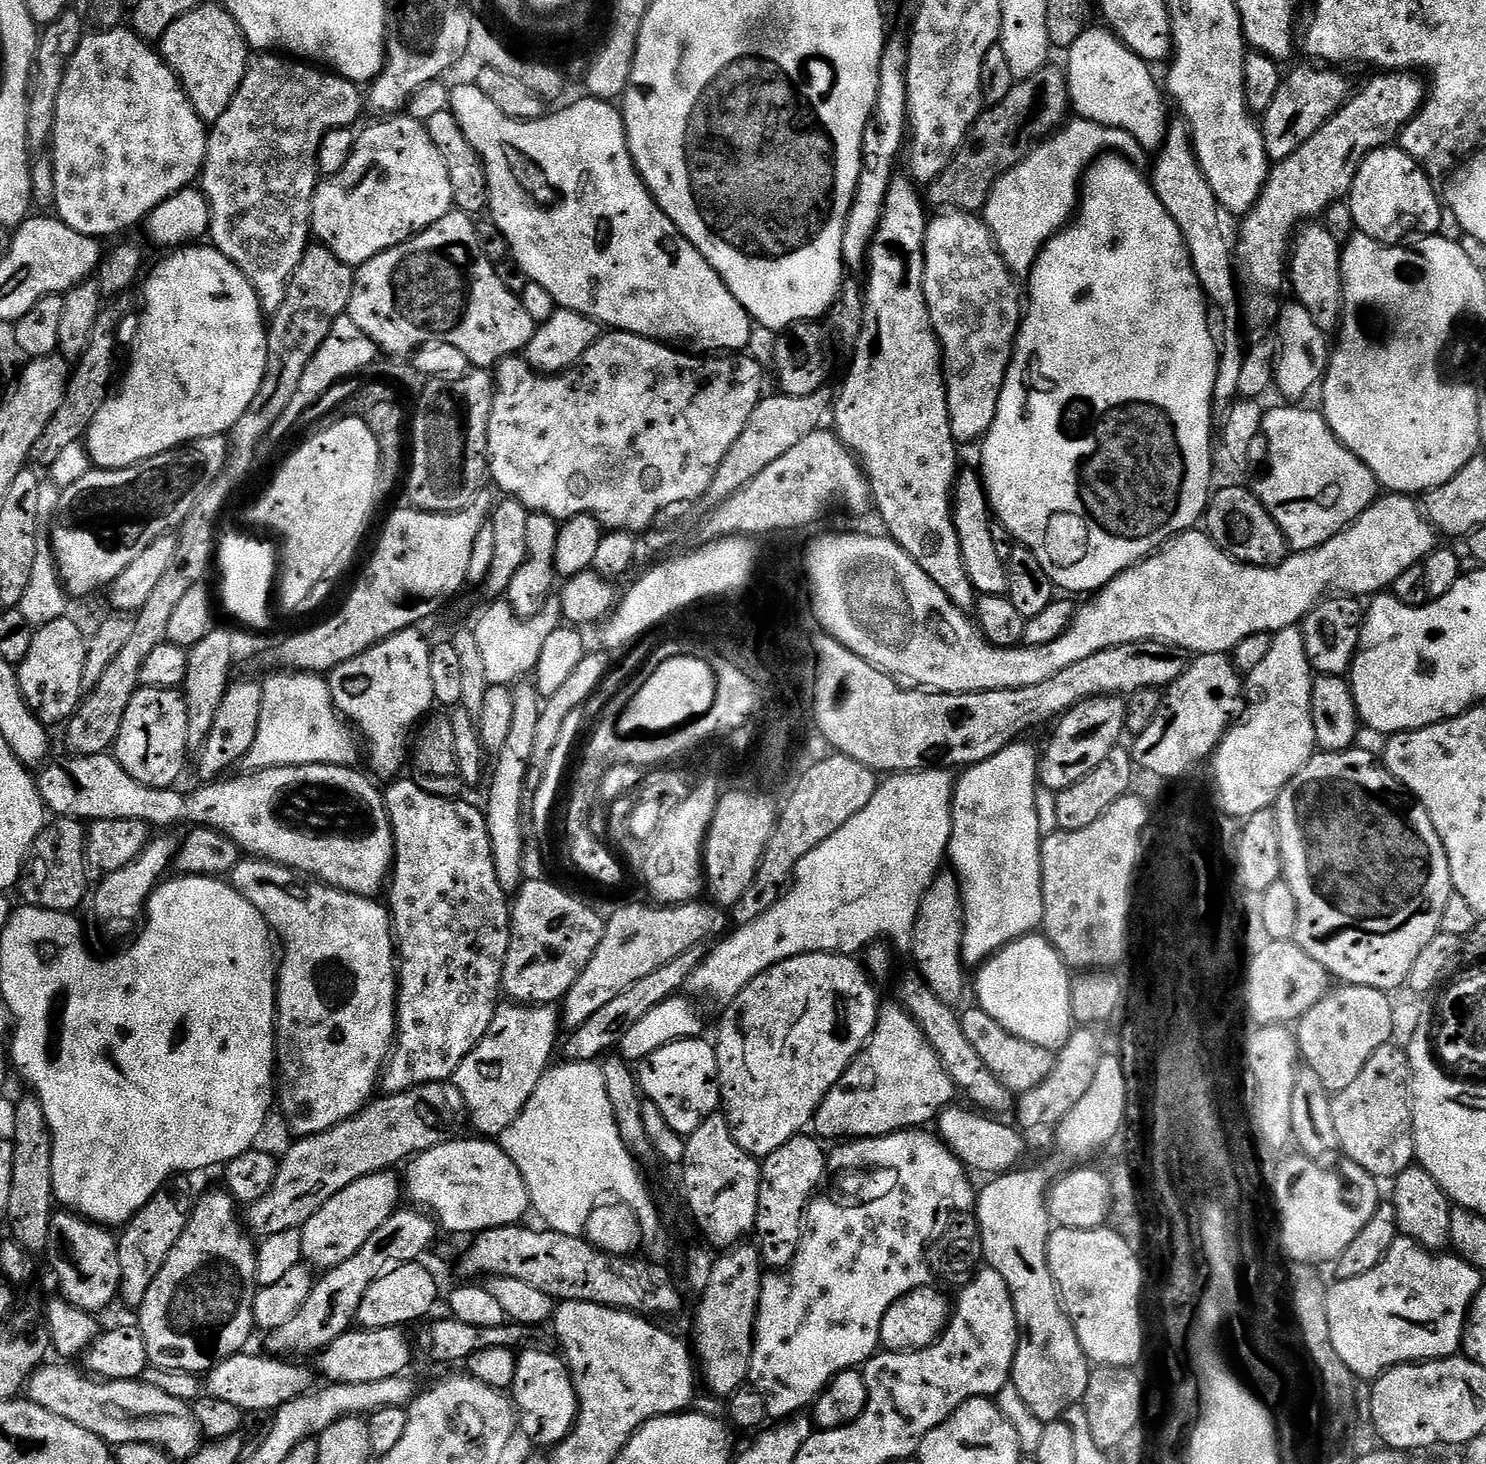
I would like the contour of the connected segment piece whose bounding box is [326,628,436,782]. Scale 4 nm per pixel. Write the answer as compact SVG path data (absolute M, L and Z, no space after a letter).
M407 628L327 673L328 689L336 711L361 733L364 731L368 735L368 744L372 747L368 756L371 775L381 776L384 782L397 779L403 768L405 771L410 760L414 729L436 704L434 686L430 682L431 653L430 640L420 630Z

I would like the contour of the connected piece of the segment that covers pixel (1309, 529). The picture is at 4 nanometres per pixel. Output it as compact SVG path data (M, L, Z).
M1309 406L1271 409L1264 413L1262 436L1265 441L1268 439L1268 473L1261 478L1260 485L1255 485L1254 491L1262 506L1266 506L1270 518L1278 522L1282 534L1288 540L1289 549L1309 552L1312 548L1320 548L1376 503L1378 485L1370 466L1359 460L1338 439L1334 430L1330 430L1323 411Z

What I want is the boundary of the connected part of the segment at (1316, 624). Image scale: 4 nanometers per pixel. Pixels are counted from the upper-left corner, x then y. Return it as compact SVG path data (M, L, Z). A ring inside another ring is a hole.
M1336 594L1331 598L1321 600L1304 617L1302 629L1306 658L1309 660L1313 673L1321 676L1344 676L1351 673L1354 658L1360 651L1360 635L1364 629L1365 615L1365 605L1357 597Z

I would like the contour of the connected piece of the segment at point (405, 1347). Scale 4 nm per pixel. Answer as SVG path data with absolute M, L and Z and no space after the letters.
M353 1327L346 1334L334 1338L330 1346L319 1353L318 1372L325 1381L333 1384L361 1384L382 1382L382 1378L405 1375L412 1360L414 1344L408 1341L404 1328L362 1328Z

